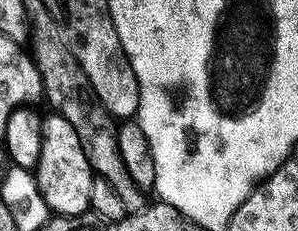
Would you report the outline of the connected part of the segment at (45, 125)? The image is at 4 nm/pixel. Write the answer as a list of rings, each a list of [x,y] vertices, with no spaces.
[[[50,113],[42,120],[42,131],[40,157],[33,173],[44,201],[54,215],[87,214],[90,211],[92,181],[96,176],[88,157],[84,157],[84,149],[80,149],[80,137],[76,137],[76,129],[72,129],[62,115]]]

